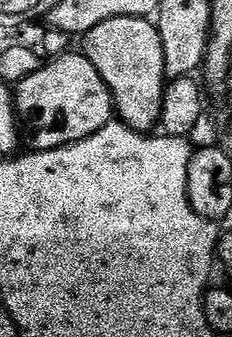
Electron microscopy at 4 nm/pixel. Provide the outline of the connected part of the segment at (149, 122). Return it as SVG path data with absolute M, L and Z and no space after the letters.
M122 16L107 19L84 33L83 54L96 66L109 86L112 105L118 119L135 132L150 133L158 125L163 109L165 56L158 27L146 17Z

